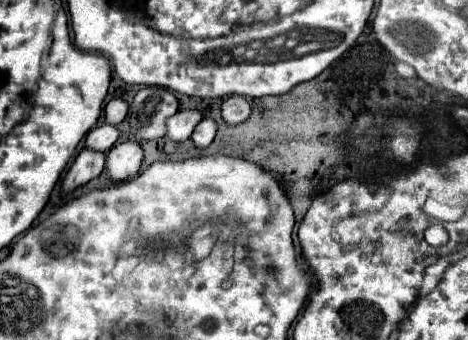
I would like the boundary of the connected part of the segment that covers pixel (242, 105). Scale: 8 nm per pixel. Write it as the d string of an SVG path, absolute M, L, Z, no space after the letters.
M236 94L230 96L228 100L224 100L224 104L222 104L222 118L226 124L232 124L232 126L242 124L250 116L250 112L252 112L250 102Z

